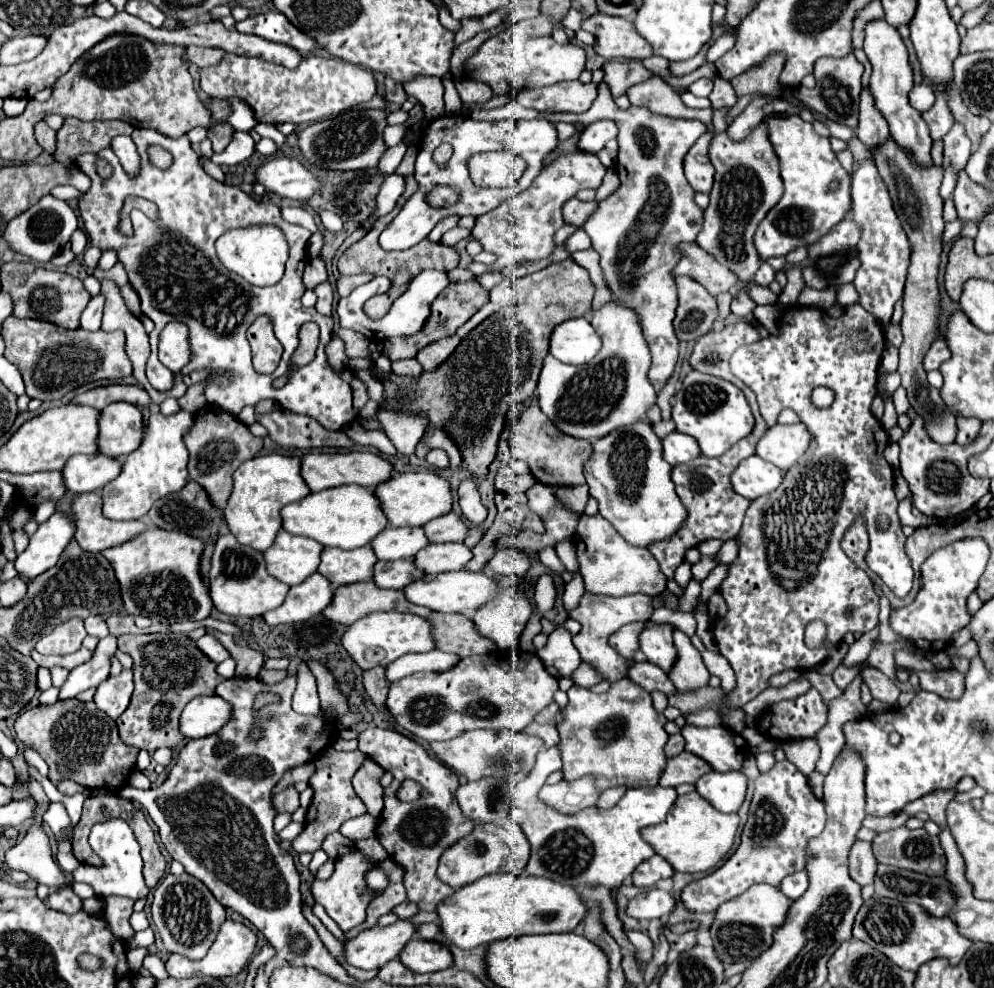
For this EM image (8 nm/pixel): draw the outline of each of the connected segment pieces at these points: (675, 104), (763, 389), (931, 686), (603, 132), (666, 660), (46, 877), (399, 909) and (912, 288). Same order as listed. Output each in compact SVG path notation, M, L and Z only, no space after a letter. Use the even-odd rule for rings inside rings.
M658 77L632 85L626 91L626 95L628 95L630 103L636 107L646 107L652 113L674 117L674 119L698 119L708 127L708 131L714 129L712 127L712 109L688 109L680 101L678 93L666 81L662 81ZM696 113L698 113L698 117L696 117Z
M858 303L848 305L840 317L830 317L824 309L818 307L790 305L782 309L778 335L770 335L758 343L740 347L732 355L732 373L756 393L762 417L766 421L776 421L782 409L796 411L800 421L812 433L814 447L808 449L792 469L784 471L778 489L750 503L740 529L742 565L732 565L728 577L720 585L728 613L722 619L714 619L712 633L720 653L728 659L736 673L736 689L726 695L730 705L746 705L752 701L768 687L766 683L774 673L784 669L812 669L820 665L828 657L828 649L842 643L848 631L866 633L878 625L880 607L878 597L874 597L872 591L872 581L840 549L840 539L858 513L866 513L870 543L880 545L880 579L898 597L904 597L912 589L914 571L904 551L906 537L896 515L898 503L894 497L894 475L892 467L884 459L888 433L870 413L872 399L878 395L878 363L884 347L886 341L882 325ZM818 385L830 387L836 393L834 405L828 409L816 409L810 401L810 393ZM880 515L890 519L888 529L878 527L876 521ZM816 619L824 621L826 625L826 641L822 647L810 649L804 643L804 631L806 625Z
M956 669L936 671L936 673L918 673L920 687L932 691L942 699L960 699L964 693L964 675Z
M596 121L592 125L588 125L580 135L578 135L578 143L576 147L580 151L588 151L588 153L598 153L610 139L614 139L618 133L614 121Z
M662 623L652 629L646 629L640 633L640 649L644 651L646 659L654 665L658 665L664 673L670 673L676 663L676 645L672 639L672 625Z
M28 779L28 795L36 801L36 807L34 807L34 819L26 831L26 837L22 841L18 841L10 851L6 851L6 859L4 863L10 867L10 869L16 869L16 871L24 871L28 873L30 879L38 881L38 883L44 883L48 885L52 891L62 891L62 889L68 889L72 885L72 881L64 875L64 871L58 867L56 859L52 857L52 849L50 849L50 843L48 843L48 835L44 831L44 821L42 821L42 815L46 813L48 805L50 805L50 799L46 797L44 789L42 789L42 783L36 781L36 779Z
M404 901L404 903L396 905L392 911L394 911L400 919L408 919L408 917L412 917L412 915L418 911L418 905L412 903L412 901Z
M892 139L884 143L884 147L874 151L874 161L878 167L880 177L884 179L894 209L898 213L898 219L902 221L902 227L908 235L908 241L912 245L912 257L910 257L910 269L908 269L908 281L904 287L904 317L900 321L904 343L900 345L900 365L898 373L902 375L902 387L908 391L908 401L920 413L924 419L924 429L928 437L936 443L954 443L958 435L956 415L944 405L940 391L930 387L926 381L926 371L922 369L922 359L926 351L930 349L932 341L936 339L936 315L938 315L938 265L940 265L940 235L944 231L942 221L942 205L944 199L940 197L940 181L942 181L942 167L932 165L928 169L920 169L908 161L908 155L904 149L896 147Z

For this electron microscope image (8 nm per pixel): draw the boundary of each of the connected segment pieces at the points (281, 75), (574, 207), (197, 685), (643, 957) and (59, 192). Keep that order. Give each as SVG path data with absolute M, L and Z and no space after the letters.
M226 53L218 65L200 71L200 89L212 99L242 99L260 123L280 125L290 121L300 125L332 119L368 103L376 95L376 77L372 71L354 63L322 55L306 55L296 69L288 69L264 59Z
M574 197L574 199L566 201L566 205L564 205L564 219L566 219L566 223L582 227L588 221L588 217L596 211L596 207L598 207L598 201L584 203Z
M146 633L120 635L118 649L134 659L134 693L128 709L116 719L124 743L156 751L160 747L176 747L184 737L178 731L178 717L186 703L198 695L212 695L220 683L216 663L202 655L192 639L182 633Z
M628 931L628 939L632 941L632 945L634 945L636 951L638 951L636 957L638 957L642 963L650 961L650 955L652 955L652 941L650 941L650 937L648 937L646 933L642 933L642 931Z
M56 185L52 191L50 191L54 197L58 197L58 199L64 199L64 201L68 201L68 199L76 199L80 193L74 189L74 187L70 187L70 185Z

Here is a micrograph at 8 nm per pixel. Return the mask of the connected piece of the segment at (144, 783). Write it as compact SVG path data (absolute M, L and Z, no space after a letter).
M136 770L132 773L129 777L129 784L140 789L150 789L151 788L151 781L149 778L140 770Z

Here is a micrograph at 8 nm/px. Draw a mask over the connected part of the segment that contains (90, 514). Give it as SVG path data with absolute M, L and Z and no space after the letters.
M82 493L72 499L76 541L84 551L100 553L116 547L146 529L144 521L112 521L100 515L100 493Z

